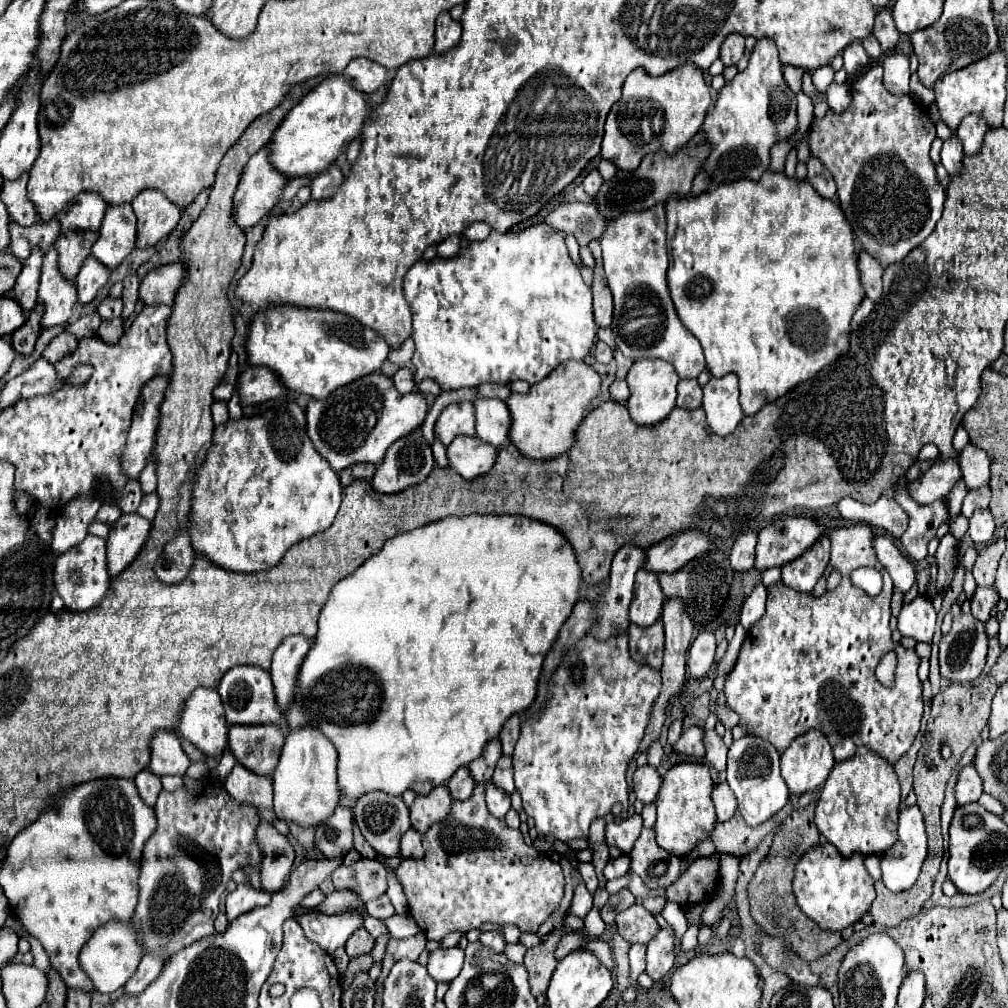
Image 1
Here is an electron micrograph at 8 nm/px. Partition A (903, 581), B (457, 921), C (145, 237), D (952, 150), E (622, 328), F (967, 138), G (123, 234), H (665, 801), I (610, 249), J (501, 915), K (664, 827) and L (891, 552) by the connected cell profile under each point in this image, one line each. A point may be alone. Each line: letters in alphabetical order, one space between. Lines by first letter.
A L
B J
C
D
E I
F
G
H K

